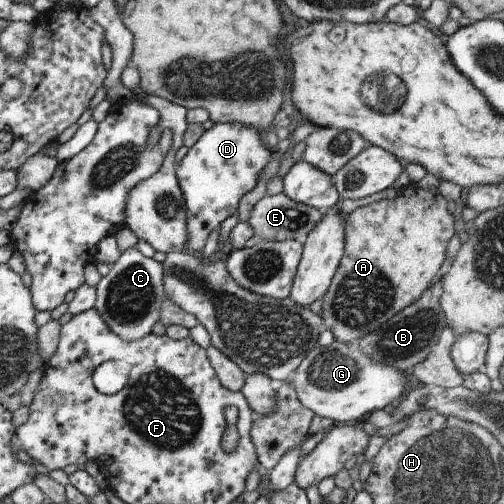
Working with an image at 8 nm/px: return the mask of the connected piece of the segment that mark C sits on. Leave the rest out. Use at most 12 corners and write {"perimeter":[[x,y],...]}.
{"perimeter":[[120,252],[67,312],[93,308],[122,340],[151,333],[165,299],[161,264]]}

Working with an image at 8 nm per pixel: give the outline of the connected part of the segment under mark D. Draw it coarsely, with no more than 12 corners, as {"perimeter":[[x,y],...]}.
{"perimeter":[[213,123],[175,164],[186,252],[238,208],[271,159],[263,138]]}

